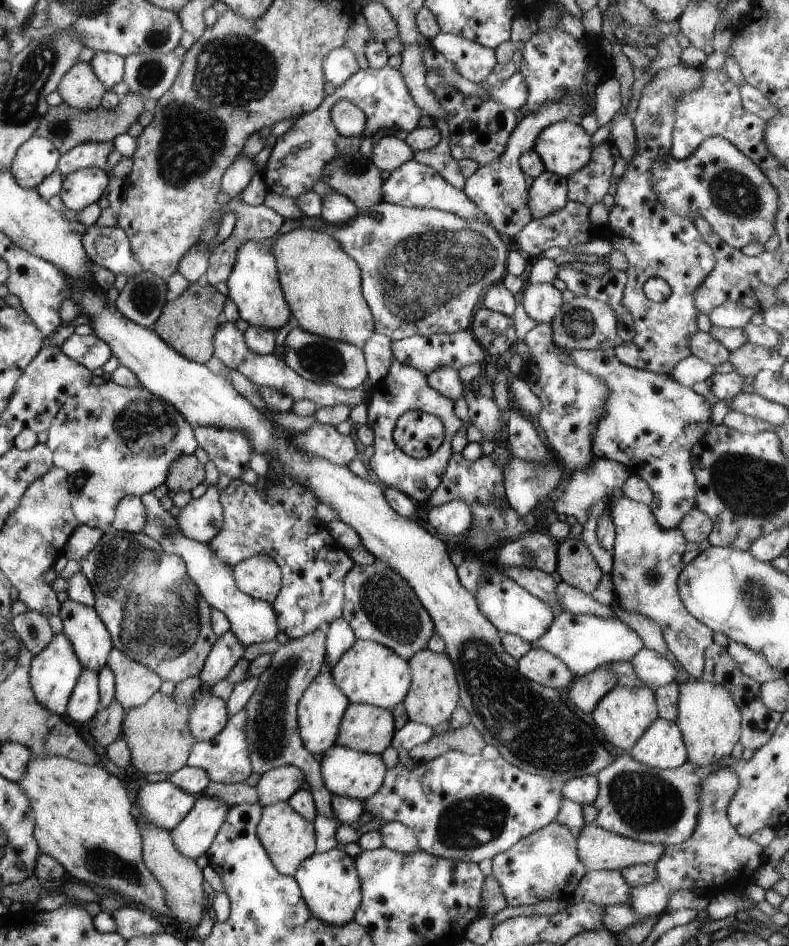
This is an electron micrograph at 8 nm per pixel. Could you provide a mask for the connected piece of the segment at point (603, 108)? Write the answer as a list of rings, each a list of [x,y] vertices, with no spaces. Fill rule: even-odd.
[[[609,78],[596,86],[596,104],[594,104],[594,116],[598,124],[610,122],[618,110],[624,110],[622,105],[620,82],[614,78]]]

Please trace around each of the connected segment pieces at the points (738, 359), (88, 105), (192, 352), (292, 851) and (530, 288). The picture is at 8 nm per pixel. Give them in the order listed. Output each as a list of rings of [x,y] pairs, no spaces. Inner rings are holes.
[[[745,343],[737,350],[730,351],[728,362],[736,369],[736,373],[748,379],[764,368],[764,362],[771,356],[771,350],[756,344]]]
[[[79,62],[62,78],[58,86],[58,94],[66,105],[82,111],[98,110],[100,100],[106,92],[106,85],[96,77],[95,70],[88,62]]]
[[[192,282],[176,299],[168,300],[162,314],[151,327],[157,336],[178,354],[192,362],[206,364],[214,353],[214,336],[223,317],[222,308],[227,301],[214,286]]]
[[[287,801],[263,806],[261,818],[256,828],[256,835],[262,846],[266,848],[272,864],[276,870],[285,876],[292,876],[300,868],[300,864],[307,860],[316,851],[316,828],[314,822],[304,820]]]
[[[552,283],[526,284],[522,294],[522,306],[536,323],[551,324],[563,306],[562,292]]]

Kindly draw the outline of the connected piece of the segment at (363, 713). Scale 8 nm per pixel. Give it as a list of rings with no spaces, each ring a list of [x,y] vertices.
[[[350,703],[336,744],[360,753],[381,755],[391,746],[396,731],[394,714],[390,710],[366,703]]]

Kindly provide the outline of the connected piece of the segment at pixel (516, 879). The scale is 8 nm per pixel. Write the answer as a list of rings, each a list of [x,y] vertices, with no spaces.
[[[557,821],[530,832],[509,850],[492,859],[493,876],[500,882],[509,906],[532,906],[547,900],[570,900],[588,872],[578,857],[577,838]]]

